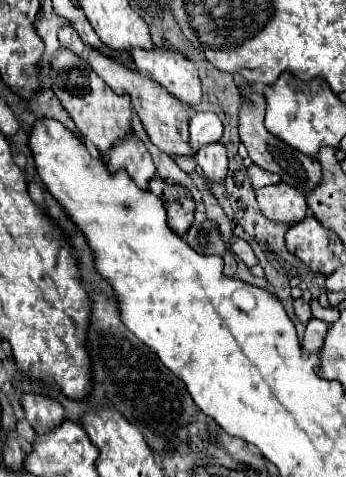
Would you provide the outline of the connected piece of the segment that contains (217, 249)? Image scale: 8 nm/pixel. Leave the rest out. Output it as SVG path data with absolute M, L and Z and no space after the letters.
M204 221L204 223L194 223L188 233L186 233L188 245L198 251L198 253L208 253L208 255L220 255L224 259L224 273L228 277L234 277L236 273L236 259L234 255L226 249L222 235L218 231L218 225L214 221Z

